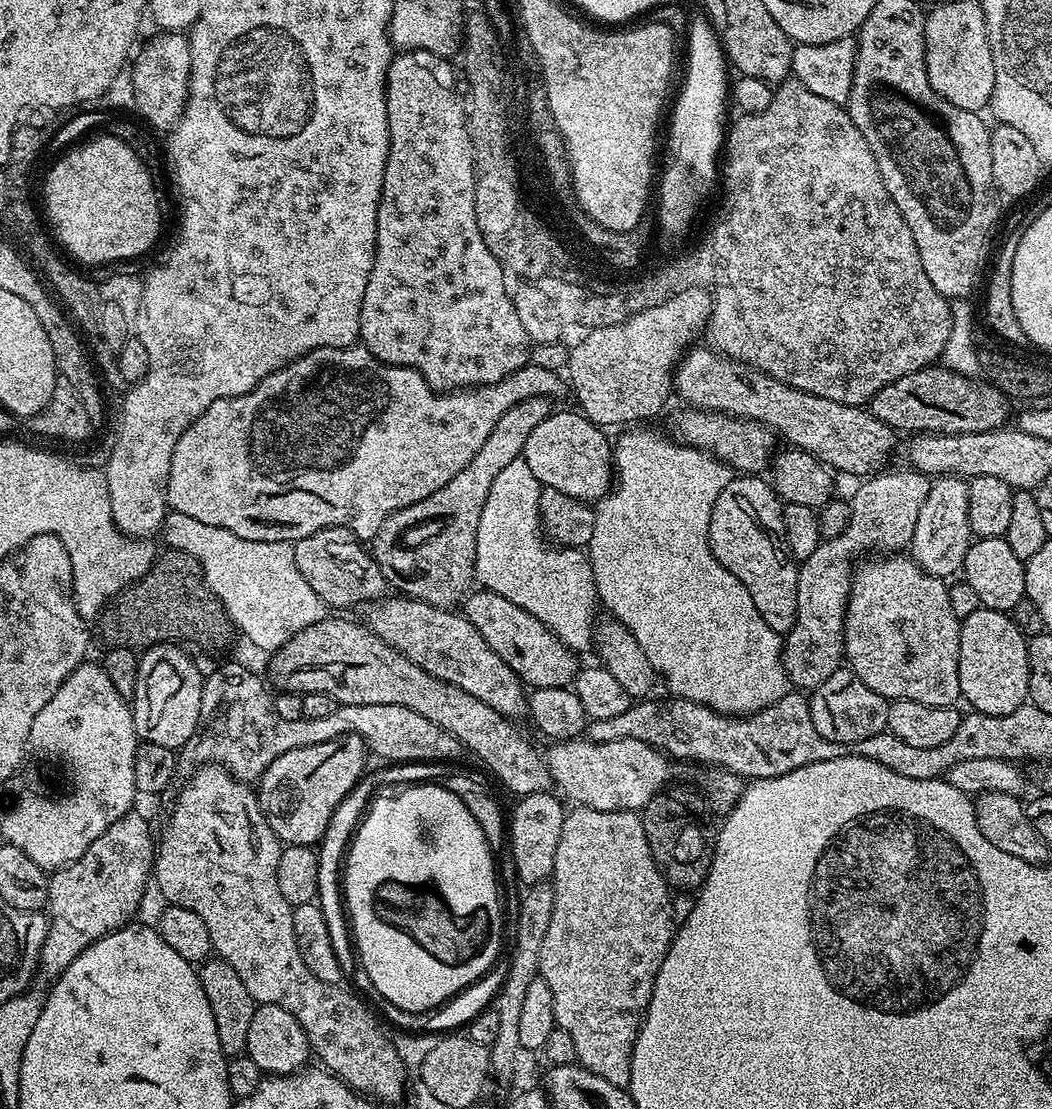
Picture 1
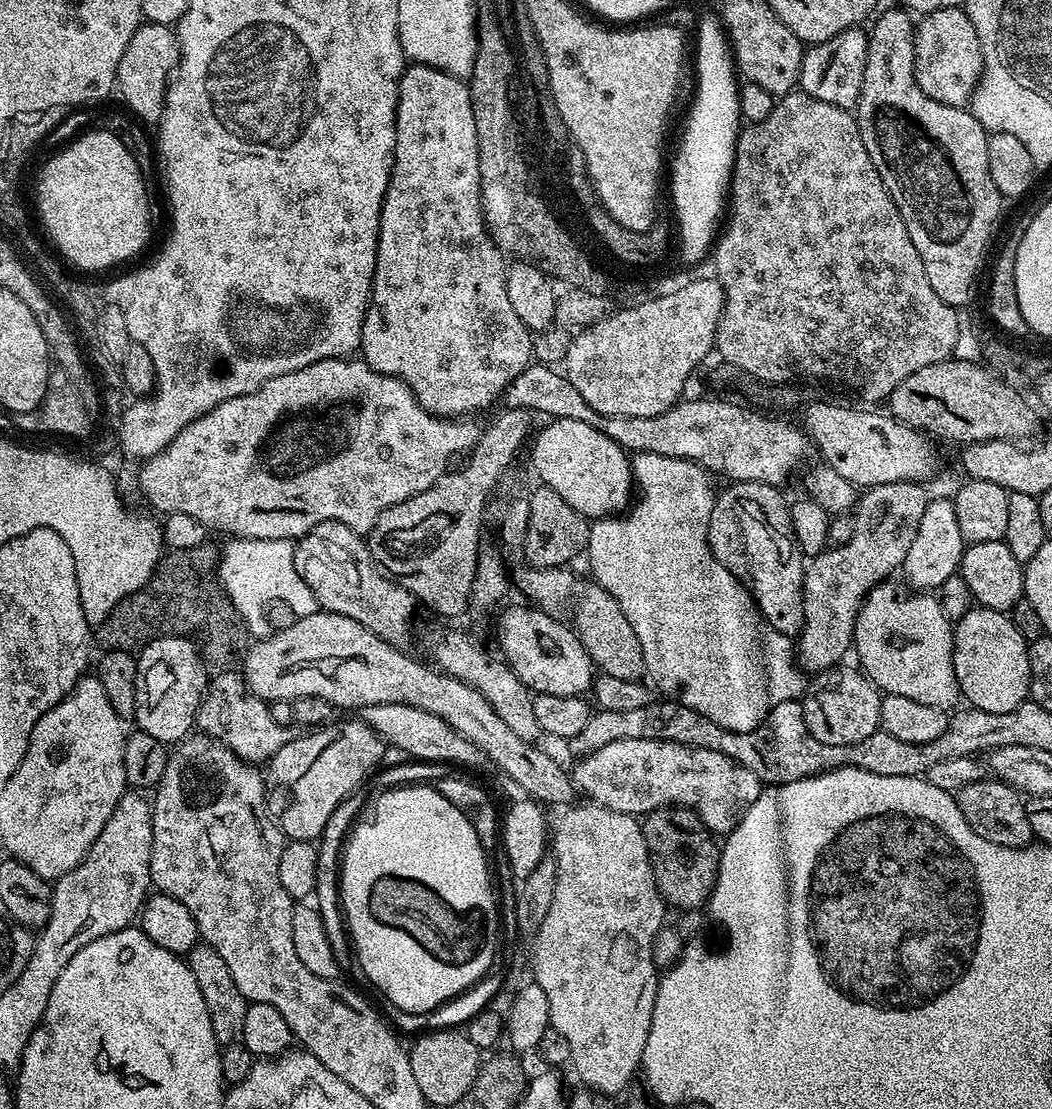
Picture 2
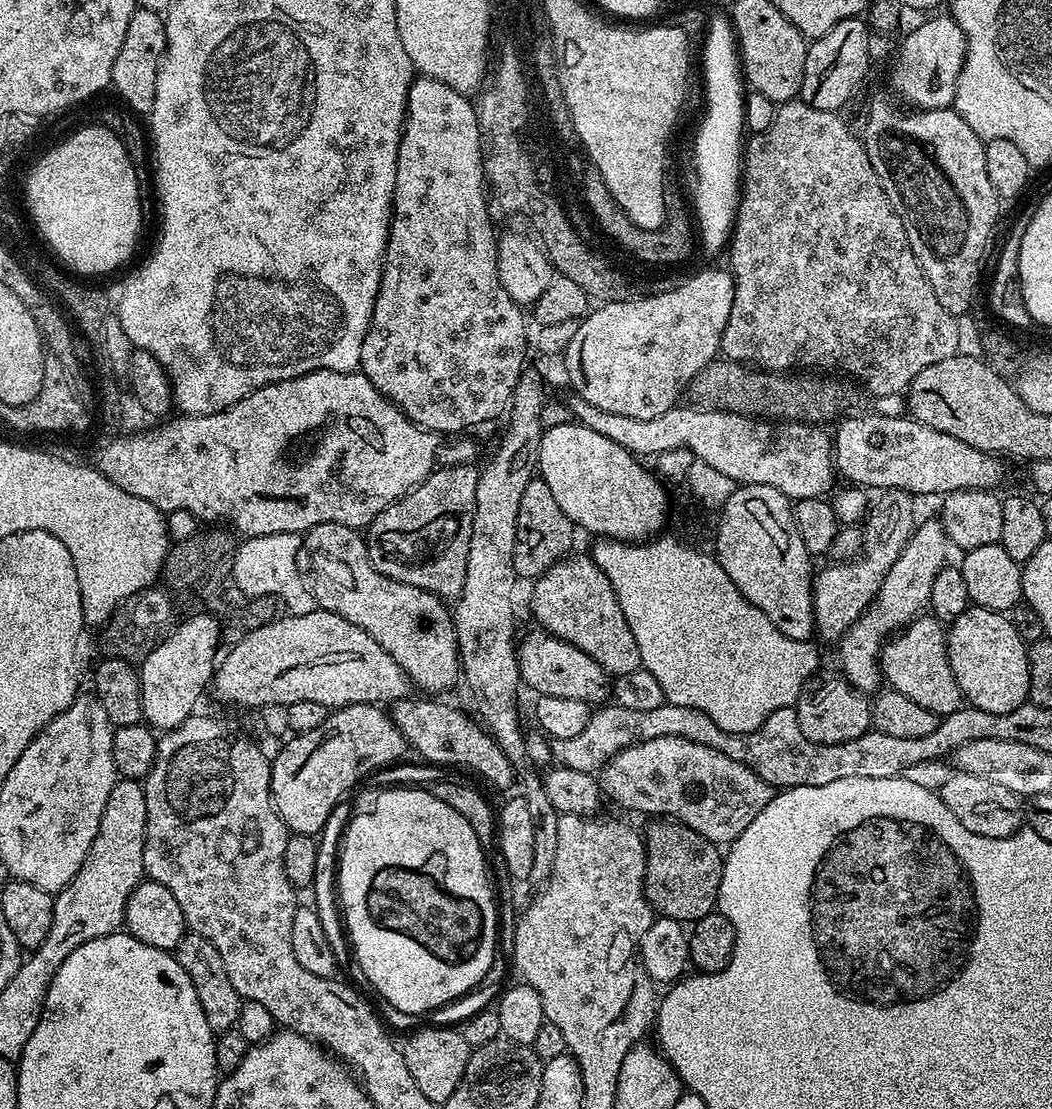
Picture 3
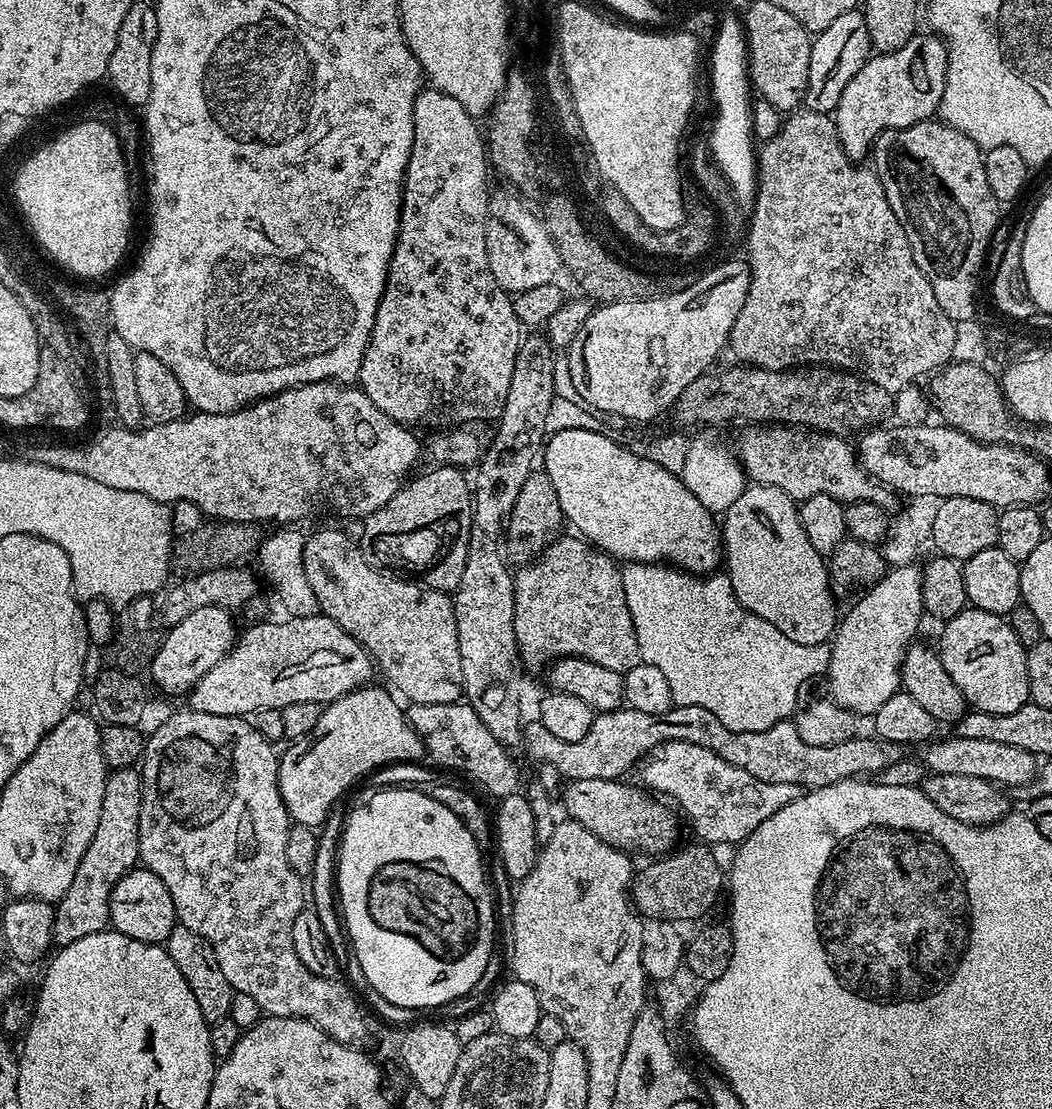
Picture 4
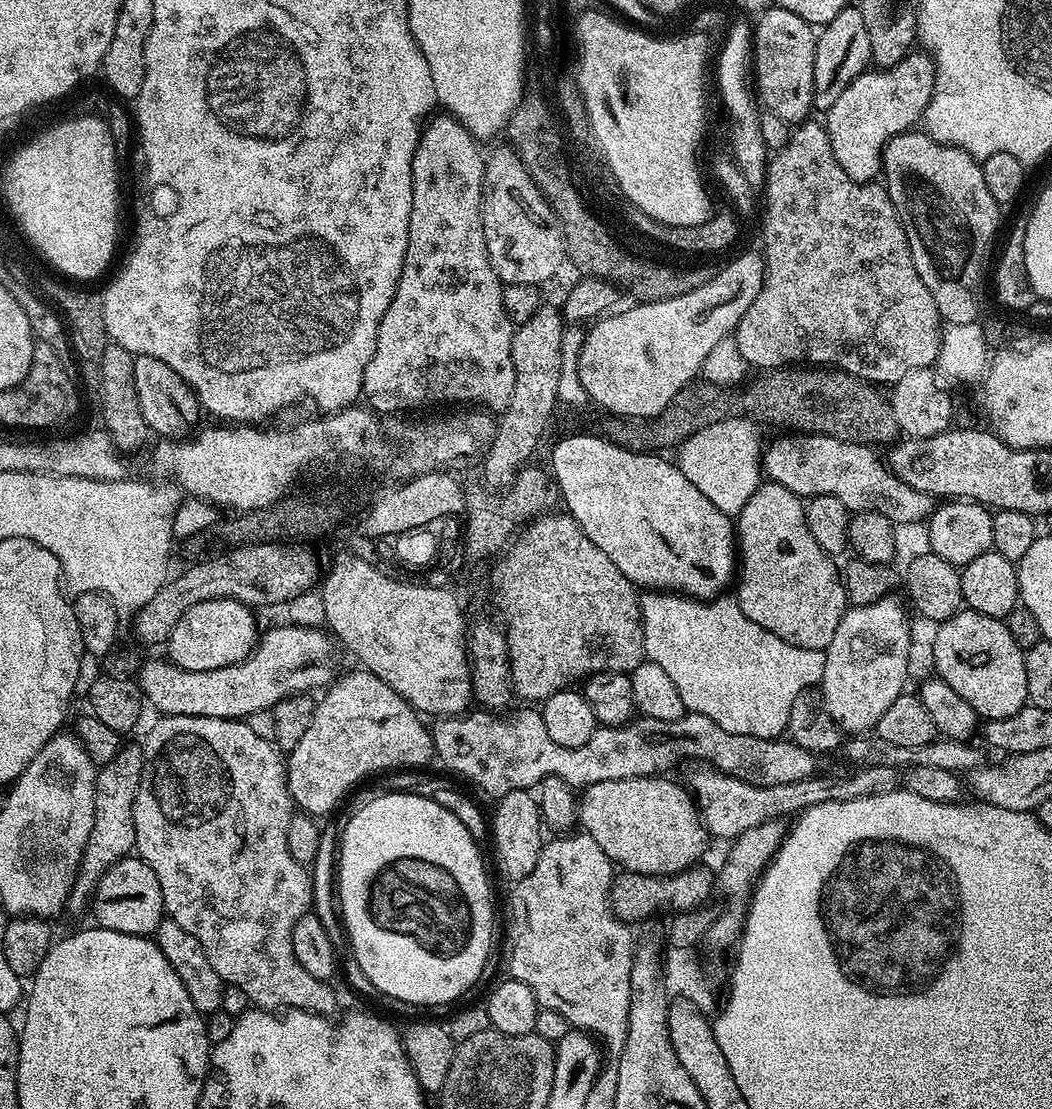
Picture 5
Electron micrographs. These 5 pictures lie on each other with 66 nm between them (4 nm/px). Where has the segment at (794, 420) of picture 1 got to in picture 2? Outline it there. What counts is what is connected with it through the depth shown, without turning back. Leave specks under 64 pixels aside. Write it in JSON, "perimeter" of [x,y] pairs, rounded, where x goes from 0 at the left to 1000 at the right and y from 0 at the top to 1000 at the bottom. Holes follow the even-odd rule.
{"perimeter":[[[779,361],[765,370],[762,385],[775,407],[776,404],[779,407],[779,414],[797,424],[797,427],[800,427],[804,435],[814,437],[815,441],[824,442],[842,435],[882,435],[890,426],[891,401],[872,386],[861,384],[855,379],[849,379],[847,374],[837,372],[820,372],[817,368],[801,368],[798,364],[786,364],[785,362]]]}

